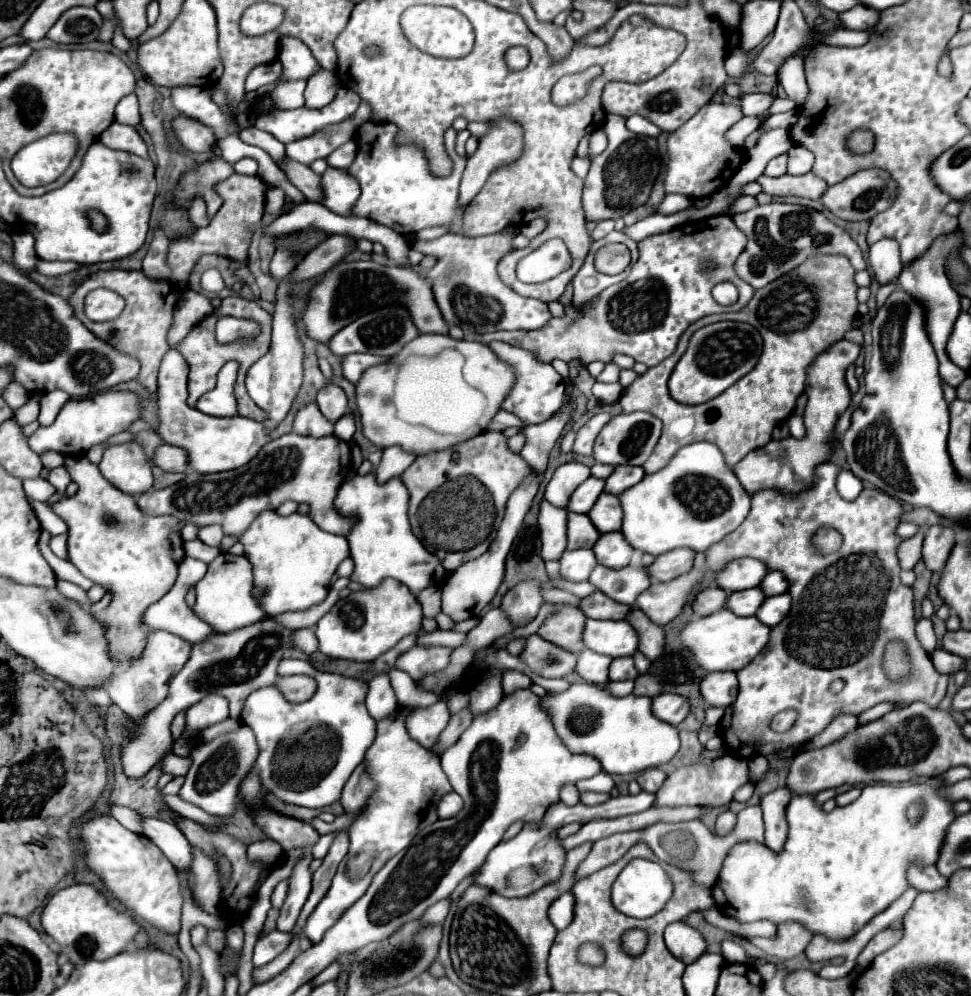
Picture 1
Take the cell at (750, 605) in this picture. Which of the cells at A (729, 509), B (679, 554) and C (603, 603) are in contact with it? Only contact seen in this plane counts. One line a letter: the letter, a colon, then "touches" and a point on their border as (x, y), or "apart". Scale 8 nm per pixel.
A: apart
B: apart
C: apart

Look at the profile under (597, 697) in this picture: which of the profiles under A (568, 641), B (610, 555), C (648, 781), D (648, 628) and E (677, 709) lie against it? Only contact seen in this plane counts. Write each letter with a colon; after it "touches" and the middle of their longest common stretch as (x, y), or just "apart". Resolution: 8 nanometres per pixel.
A: apart
B: apart
C: touches (646, 769)
D: apart
E: touches (659, 717)

